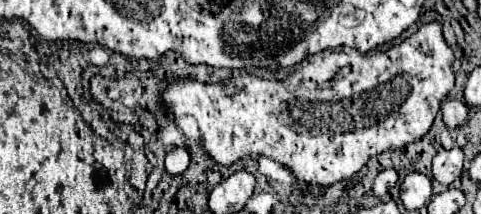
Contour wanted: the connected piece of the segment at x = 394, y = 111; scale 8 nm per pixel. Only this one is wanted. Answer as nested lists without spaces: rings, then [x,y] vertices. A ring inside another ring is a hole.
[[[427,23],[389,51],[359,53],[355,49],[333,49],[331,53],[323,53],[303,63],[301,69],[293,71],[283,81],[265,81],[243,75],[215,85],[197,81],[173,83],[163,93],[163,105],[173,119],[193,115],[199,121],[203,147],[221,165],[231,165],[245,155],[267,155],[287,165],[295,177],[305,183],[333,185],[361,171],[369,157],[405,147],[427,135],[443,97],[455,83],[451,61],[453,51],[443,39],[441,25]]]

